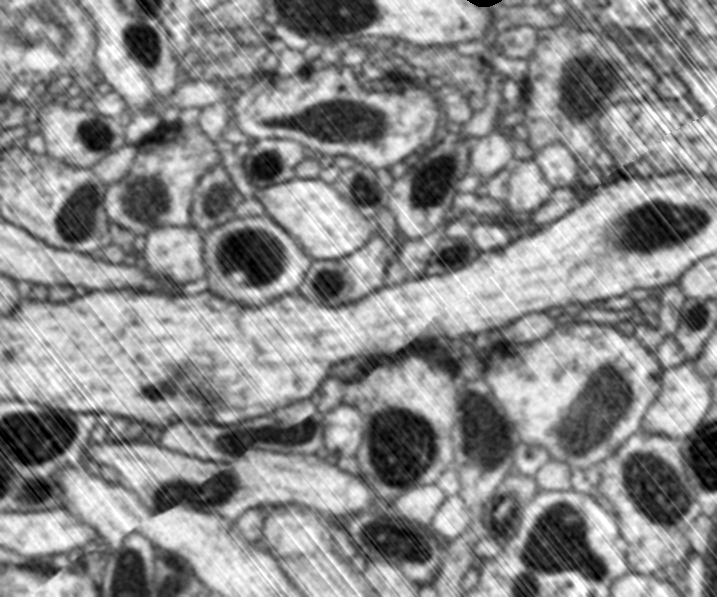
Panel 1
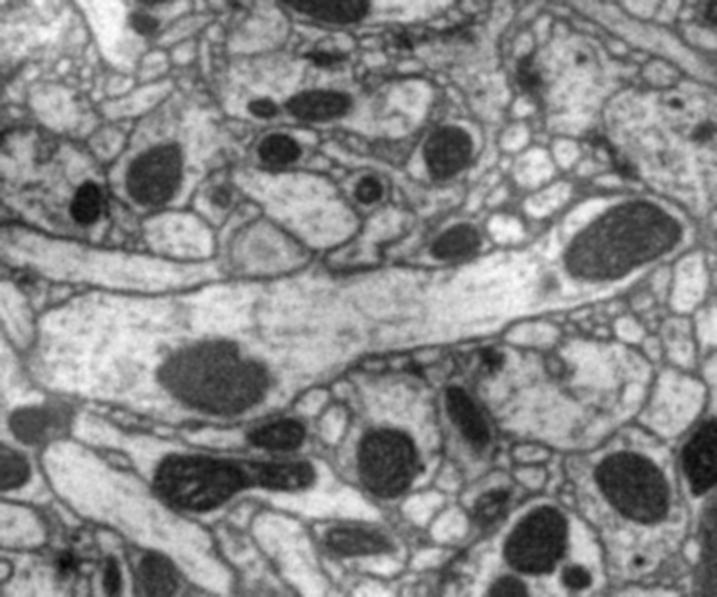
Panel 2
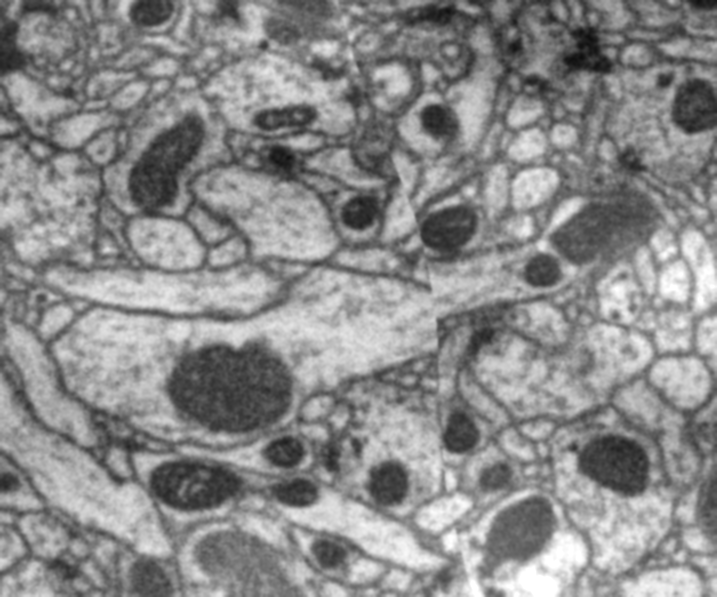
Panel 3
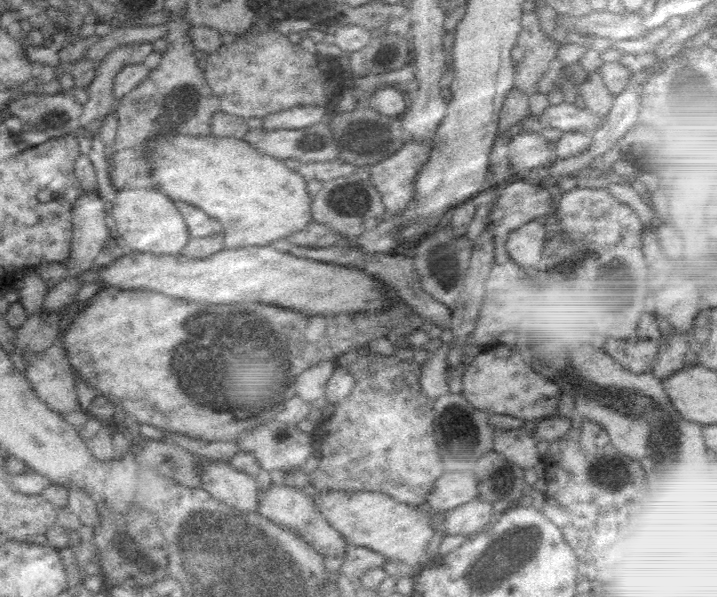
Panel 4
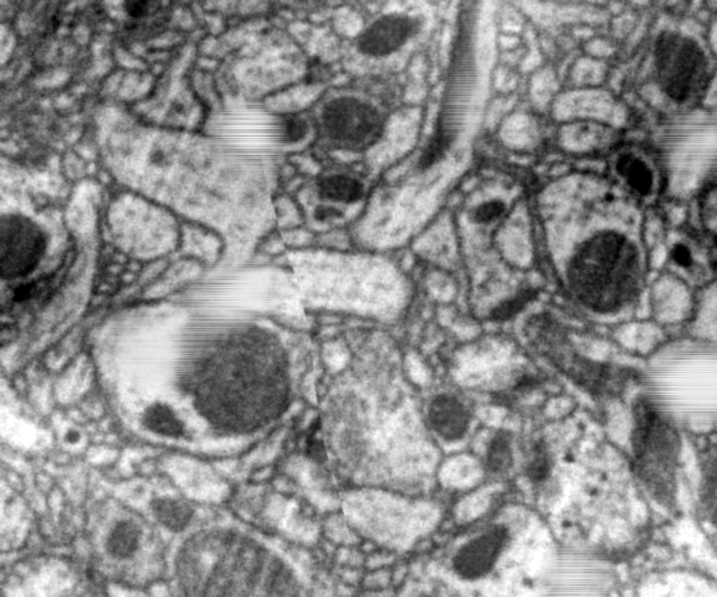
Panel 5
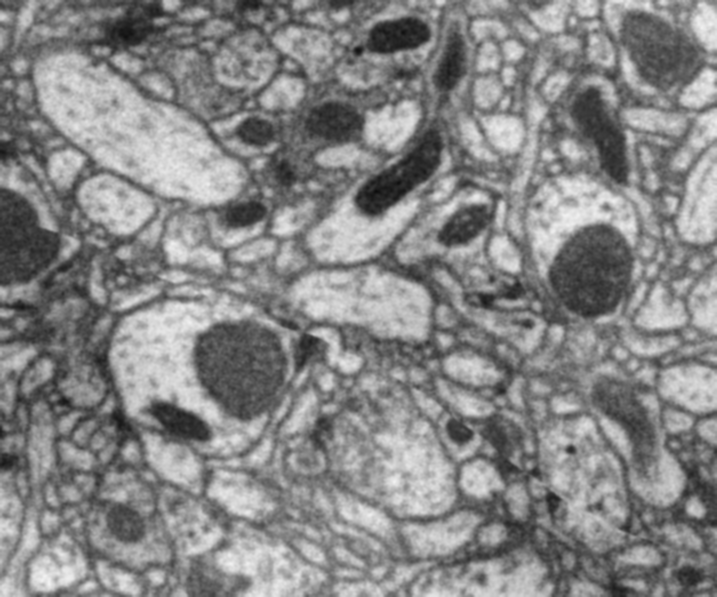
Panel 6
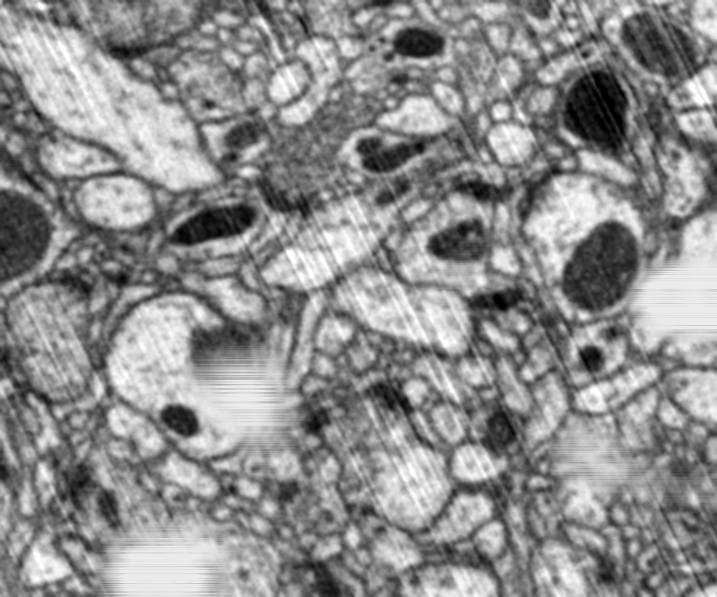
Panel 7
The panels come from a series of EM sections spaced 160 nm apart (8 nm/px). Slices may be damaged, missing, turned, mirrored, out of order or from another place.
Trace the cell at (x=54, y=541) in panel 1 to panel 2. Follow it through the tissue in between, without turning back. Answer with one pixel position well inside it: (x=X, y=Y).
(x=12, y=526)

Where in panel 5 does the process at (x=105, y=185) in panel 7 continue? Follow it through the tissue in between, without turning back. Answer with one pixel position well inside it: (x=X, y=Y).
(x=143, y=229)

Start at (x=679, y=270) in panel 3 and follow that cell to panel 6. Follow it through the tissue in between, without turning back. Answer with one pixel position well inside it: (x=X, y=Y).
(x=662, y=313)

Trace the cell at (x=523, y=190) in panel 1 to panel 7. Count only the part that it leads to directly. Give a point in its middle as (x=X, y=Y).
(x=511, y=143)

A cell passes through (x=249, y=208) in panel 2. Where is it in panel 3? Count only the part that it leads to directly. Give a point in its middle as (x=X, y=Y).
(x=235, y=250)

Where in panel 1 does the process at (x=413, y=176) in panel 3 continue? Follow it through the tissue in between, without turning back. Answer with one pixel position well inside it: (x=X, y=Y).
(x=335, y=283)

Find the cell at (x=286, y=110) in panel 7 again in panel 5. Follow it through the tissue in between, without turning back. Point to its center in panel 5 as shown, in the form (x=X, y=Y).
(x=320, y=44)

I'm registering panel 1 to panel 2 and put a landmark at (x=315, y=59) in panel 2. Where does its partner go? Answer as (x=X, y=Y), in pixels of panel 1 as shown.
(x=304, y=67)

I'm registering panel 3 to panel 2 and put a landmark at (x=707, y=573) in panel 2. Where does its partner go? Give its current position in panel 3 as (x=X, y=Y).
(x=703, y=558)

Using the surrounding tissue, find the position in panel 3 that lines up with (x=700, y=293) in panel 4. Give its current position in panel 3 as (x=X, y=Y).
(x=696, y=278)

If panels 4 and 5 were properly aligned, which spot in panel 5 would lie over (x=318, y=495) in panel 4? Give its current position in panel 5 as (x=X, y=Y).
(x=322, y=506)

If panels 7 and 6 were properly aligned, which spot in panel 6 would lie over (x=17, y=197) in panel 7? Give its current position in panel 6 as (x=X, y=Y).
(x=6, y=192)

